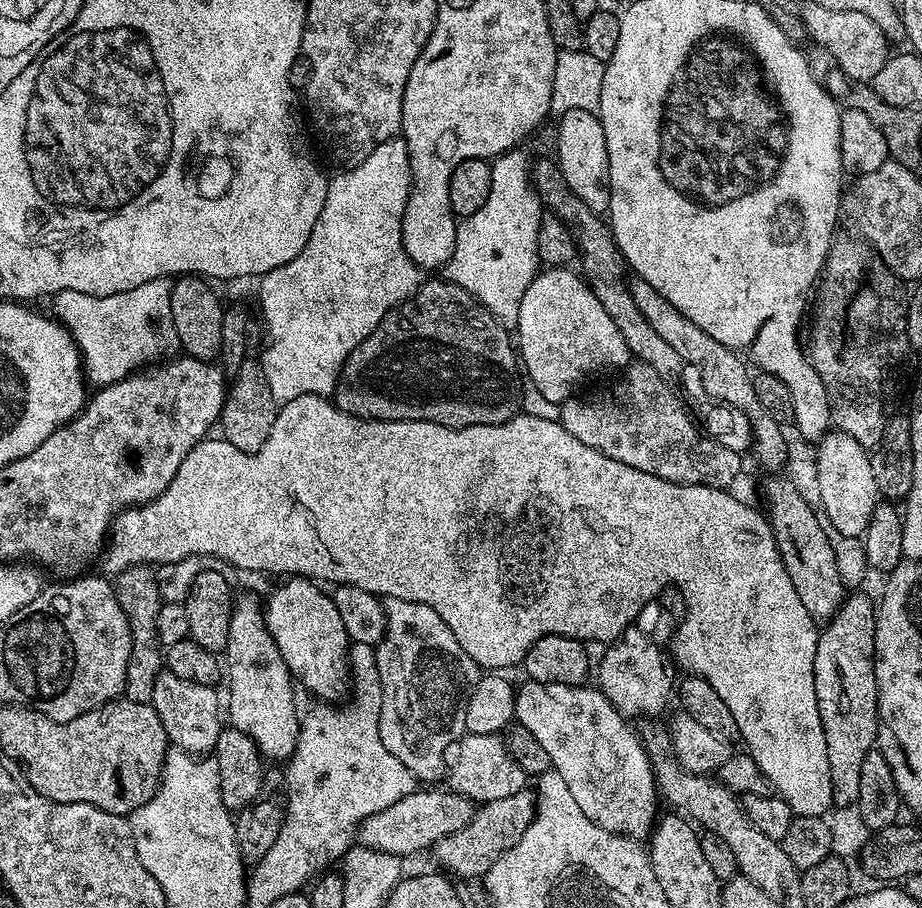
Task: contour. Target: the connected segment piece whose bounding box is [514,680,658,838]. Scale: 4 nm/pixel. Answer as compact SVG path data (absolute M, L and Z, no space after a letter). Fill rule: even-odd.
M537 680L524 682L524 685L519 685L516 694L515 723L538 738L546 754L550 754L552 768L562 774L562 782L566 782L574 802L578 802L582 814L586 814L590 822L620 836L647 837L658 819L658 789L656 775L652 773L652 761L638 732L628 725L631 723L620 715L620 711L604 697L599 687L588 687L579 684L543 684Z

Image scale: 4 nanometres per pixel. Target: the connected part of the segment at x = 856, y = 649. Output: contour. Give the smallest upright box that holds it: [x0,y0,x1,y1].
[814,594,880,809]

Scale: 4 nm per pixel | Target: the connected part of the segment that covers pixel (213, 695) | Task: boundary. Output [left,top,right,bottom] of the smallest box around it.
[151,670,222,754]

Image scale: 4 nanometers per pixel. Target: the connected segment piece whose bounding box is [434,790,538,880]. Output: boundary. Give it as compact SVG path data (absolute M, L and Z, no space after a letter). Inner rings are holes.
M525 790L510 794L510 798L498 798L498 802L479 805L466 827L442 838L434 845L436 860L445 868L441 869L453 877L465 876L468 880L474 879L475 876L476 879L483 878L490 866L498 862L500 855L510 850L510 846L514 846L518 838L522 838L522 834L526 834L530 822L536 817L537 803L537 793Z

